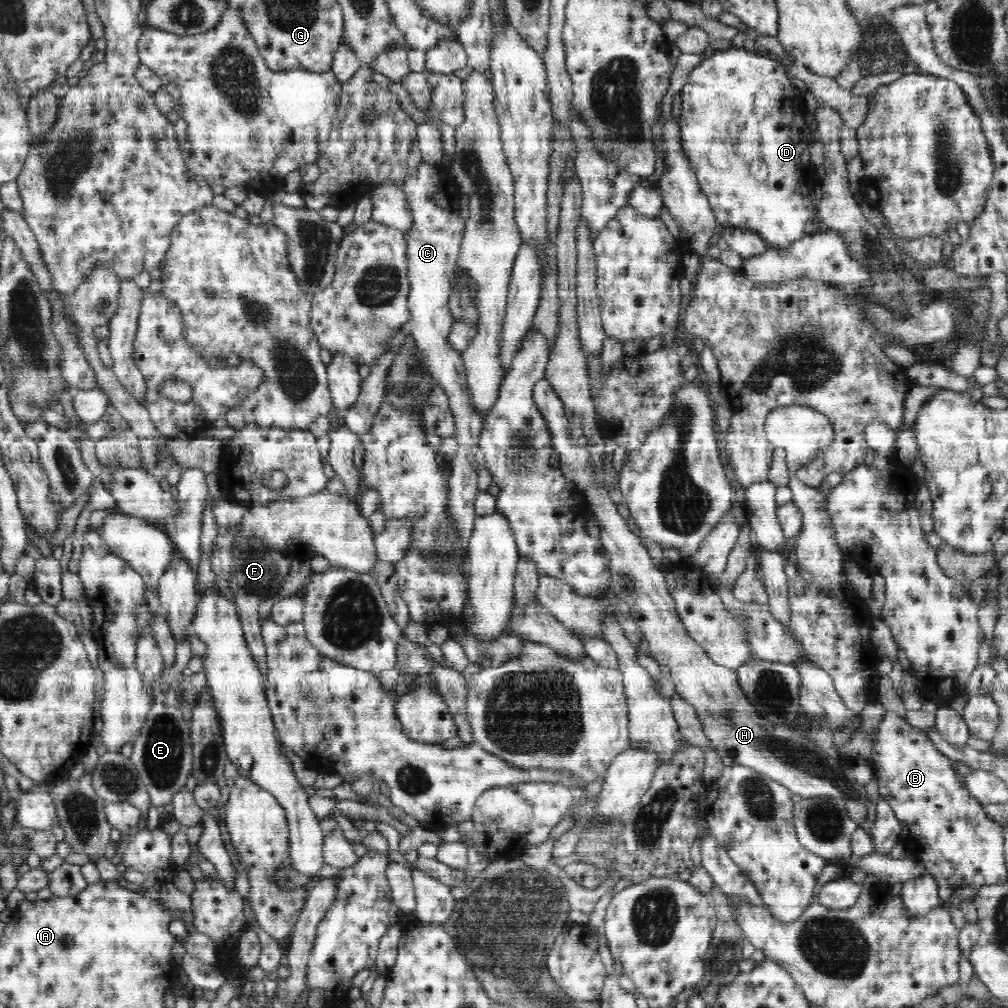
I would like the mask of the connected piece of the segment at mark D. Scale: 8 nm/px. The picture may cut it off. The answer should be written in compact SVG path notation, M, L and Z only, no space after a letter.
M731 46L722 51L716 50L710 56L706 56L687 77L687 81L681 92L681 141L684 153L691 162L692 170L695 170L700 190L708 197L717 224L736 226L742 230L758 233L766 241L768 248L787 249L793 242L800 240L806 233L806 222L816 213L817 207L812 204L810 192L818 185L816 179L817 167L810 161L810 144L817 139L816 133L804 120L804 92L798 90L790 82L784 65L779 60L769 58L761 53L746 51L743 47Z

